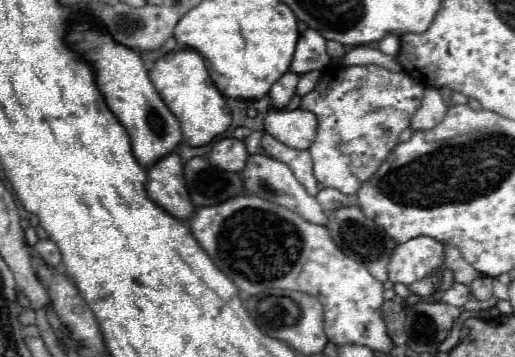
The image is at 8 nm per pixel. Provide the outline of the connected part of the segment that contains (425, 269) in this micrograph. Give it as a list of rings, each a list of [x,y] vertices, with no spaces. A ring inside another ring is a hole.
[[[428,236],[412,238],[404,244],[398,244],[388,262],[388,278],[390,282],[412,284],[432,274],[442,274],[442,282],[438,290],[446,290],[452,286],[454,276],[452,270],[444,268],[444,246]]]

